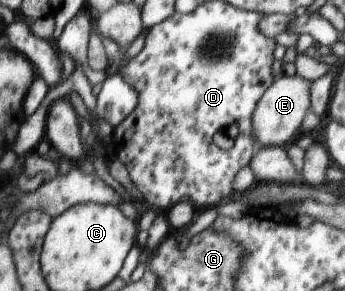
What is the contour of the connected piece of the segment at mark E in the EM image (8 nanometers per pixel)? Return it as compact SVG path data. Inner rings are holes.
M299 75L278 76L276 83L264 93L263 99L256 104L253 116L254 130L256 131L257 147L286 146L287 141L297 133L305 113L311 109L310 88L312 83L305 81Z

